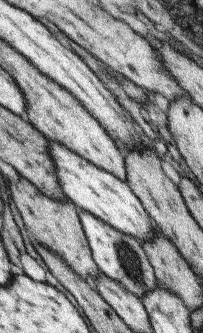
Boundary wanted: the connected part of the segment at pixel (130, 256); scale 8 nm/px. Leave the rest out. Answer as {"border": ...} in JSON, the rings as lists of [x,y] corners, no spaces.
{"border":[[[82,210],[80,217],[90,241],[94,261],[98,263],[102,273],[118,281],[126,290],[130,290],[138,298],[150,292],[155,287],[156,277],[153,277],[154,271],[151,271],[151,267],[147,263],[148,258],[141,251],[141,245],[139,245],[137,238],[133,239],[133,237],[113,229],[106,221],[99,219],[87,210]]]}

